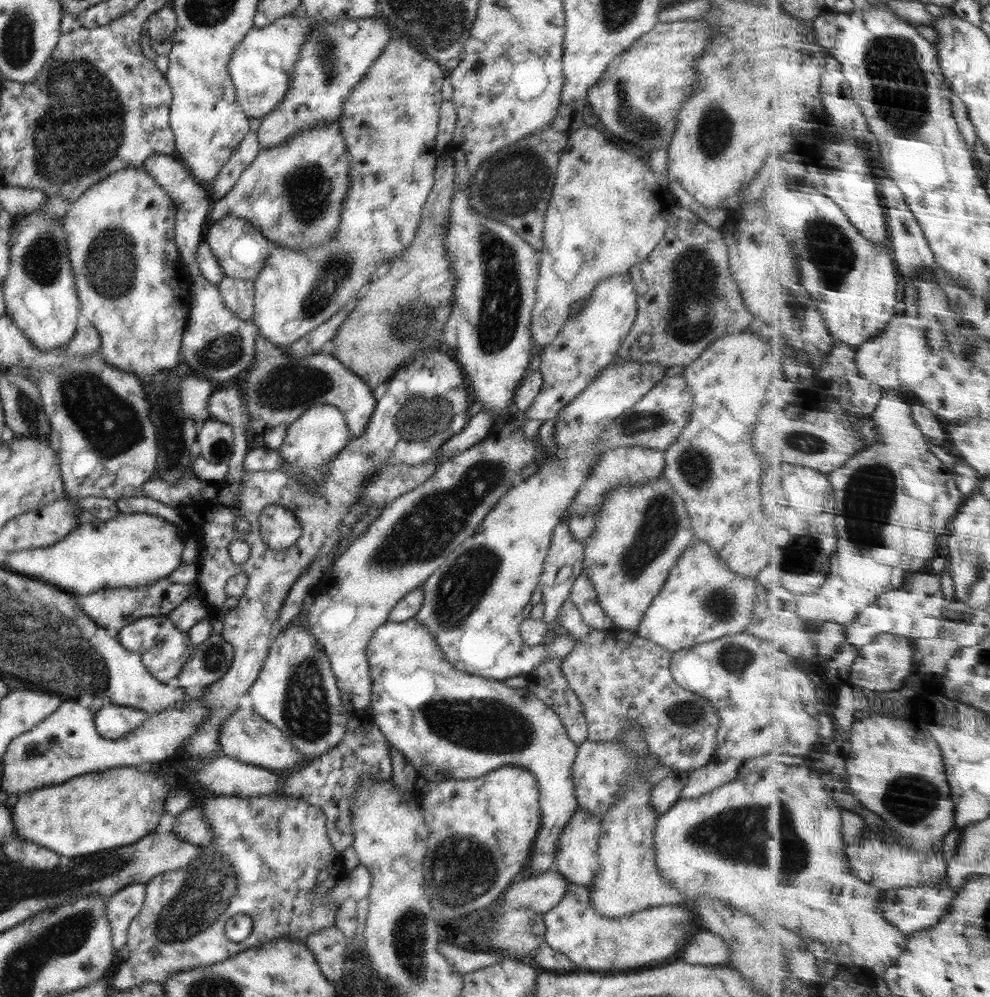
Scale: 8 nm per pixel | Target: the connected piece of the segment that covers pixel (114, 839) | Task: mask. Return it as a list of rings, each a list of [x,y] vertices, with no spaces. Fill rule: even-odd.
[[[159,766],[116,767],[87,775],[75,776],[62,784],[50,785],[19,795],[13,804],[13,824],[18,837],[31,840],[68,858],[87,855],[139,841],[158,828],[160,818],[165,814],[165,798],[174,788],[166,776],[158,774]]]

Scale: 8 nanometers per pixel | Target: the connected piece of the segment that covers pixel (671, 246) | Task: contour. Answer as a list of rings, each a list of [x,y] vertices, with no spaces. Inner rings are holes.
[[[679,206],[670,212],[667,222],[665,235],[654,250],[646,259],[629,268],[628,274],[637,294],[637,315],[618,349],[616,357],[619,360],[631,358],[668,367],[689,365],[716,339],[756,325],[733,279],[729,267],[729,248],[721,229],[710,227],[693,211]]]

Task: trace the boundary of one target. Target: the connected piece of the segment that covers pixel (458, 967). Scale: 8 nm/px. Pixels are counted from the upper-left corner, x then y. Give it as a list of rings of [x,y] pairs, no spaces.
[[[439,943],[438,950],[452,964],[452,970],[460,972],[460,974],[472,973],[482,968],[493,966],[496,962],[500,962],[500,953],[484,953],[480,951],[470,951],[468,949],[458,948],[452,944]]]

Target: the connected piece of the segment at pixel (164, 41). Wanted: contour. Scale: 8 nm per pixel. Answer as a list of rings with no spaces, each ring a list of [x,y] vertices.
[[[162,7],[148,18],[148,32],[151,45],[158,55],[168,56],[172,48],[171,36],[178,28],[177,17],[173,8]]]

